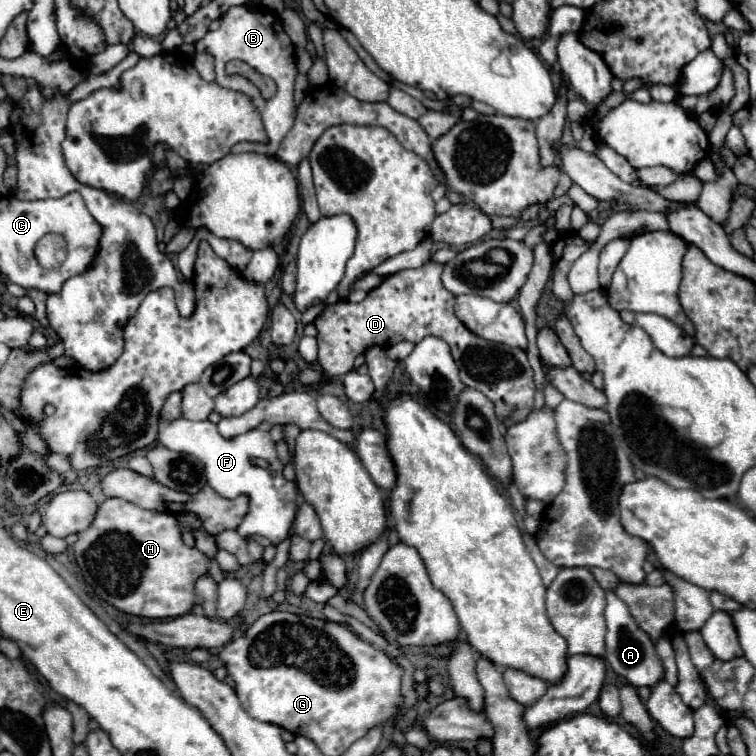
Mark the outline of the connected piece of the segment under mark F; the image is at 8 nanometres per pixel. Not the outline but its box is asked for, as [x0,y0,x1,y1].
[158,417,298,545]

